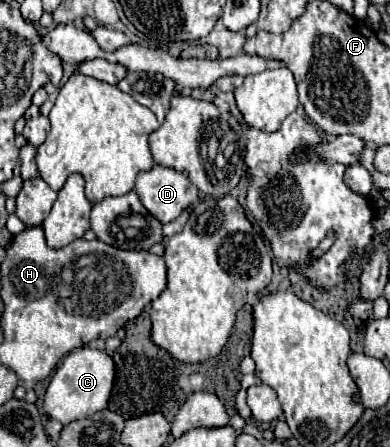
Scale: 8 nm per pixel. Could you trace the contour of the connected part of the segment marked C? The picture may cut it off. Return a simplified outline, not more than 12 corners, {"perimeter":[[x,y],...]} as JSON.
{"perimeter":[[90,347],[56,367],[44,411],[62,425],[108,405],[114,361]]}

